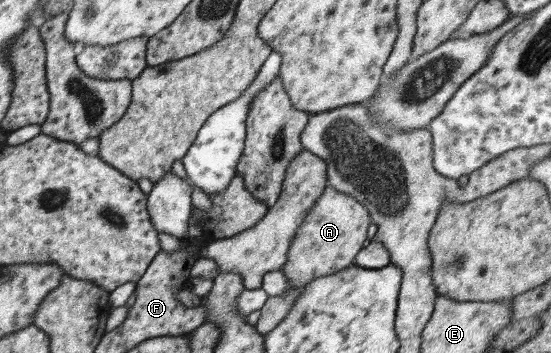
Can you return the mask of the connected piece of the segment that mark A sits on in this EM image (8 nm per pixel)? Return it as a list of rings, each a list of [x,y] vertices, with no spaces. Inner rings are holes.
[[[326,187],[311,212],[305,216],[305,222],[299,226],[287,252],[287,263],[280,270],[288,279],[288,292],[281,297],[270,297],[260,308],[259,320],[254,325],[255,331],[265,336],[280,324],[293,307],[294,300],[298,299],[302,288],[311,280],[354,265],[357,253],[367,240],[367,228],[371,223],[369,211],[356,198],[333,187]]]

